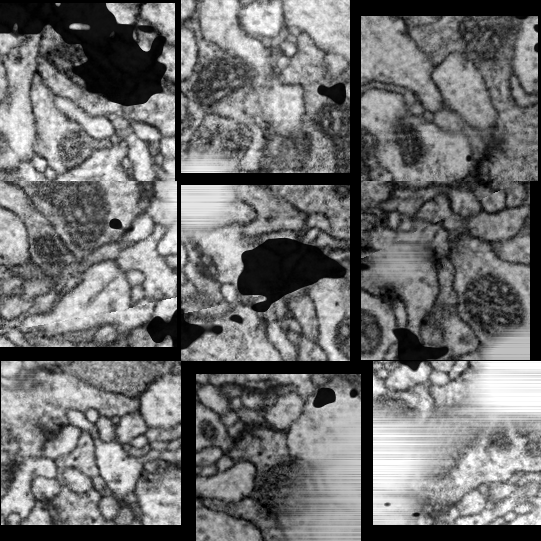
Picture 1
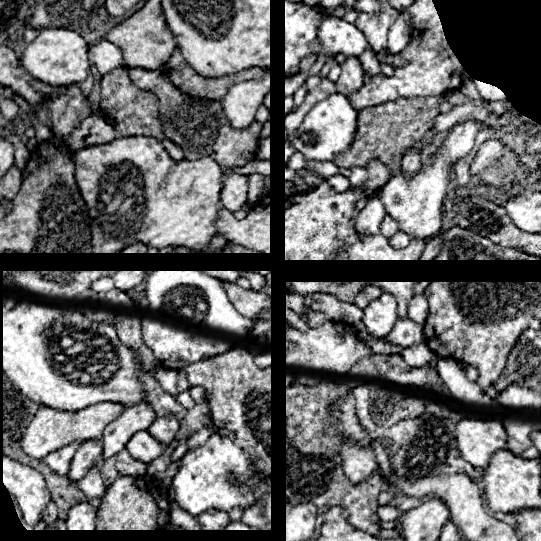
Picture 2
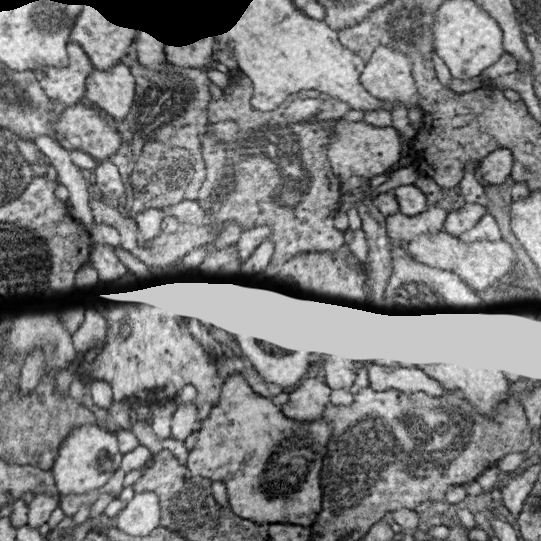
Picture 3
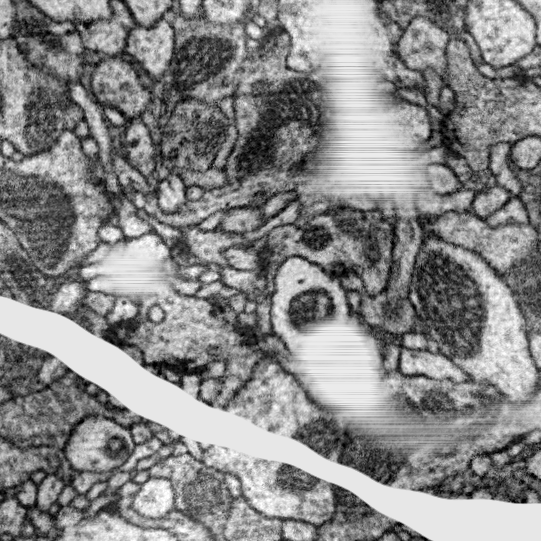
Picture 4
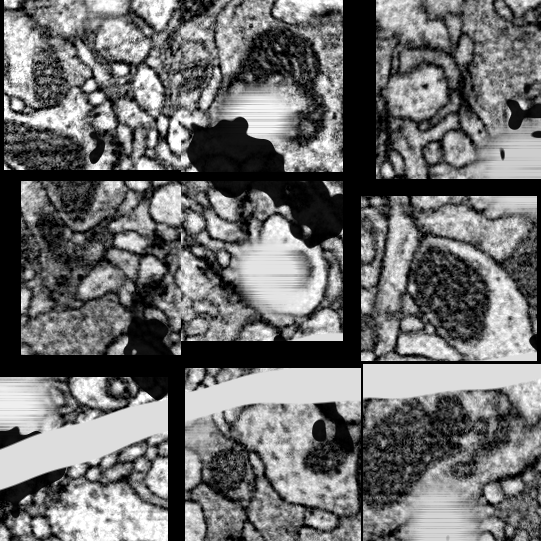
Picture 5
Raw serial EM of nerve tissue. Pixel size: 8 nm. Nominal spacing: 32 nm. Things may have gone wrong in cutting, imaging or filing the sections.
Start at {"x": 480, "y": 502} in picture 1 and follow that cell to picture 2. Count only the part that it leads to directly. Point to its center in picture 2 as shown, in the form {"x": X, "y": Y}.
{"x": 7, "y": 187}

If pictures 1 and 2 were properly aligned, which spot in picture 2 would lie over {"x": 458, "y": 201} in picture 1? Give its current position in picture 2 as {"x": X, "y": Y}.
{"x": 150, "y": 448}

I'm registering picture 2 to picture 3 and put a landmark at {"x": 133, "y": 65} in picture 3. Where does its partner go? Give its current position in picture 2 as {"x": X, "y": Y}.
{"x": 469, "y": 471}

